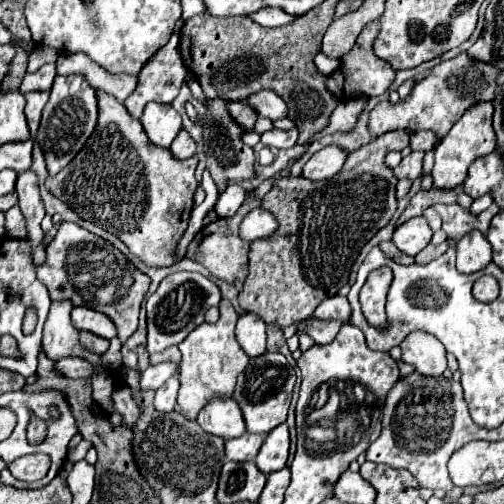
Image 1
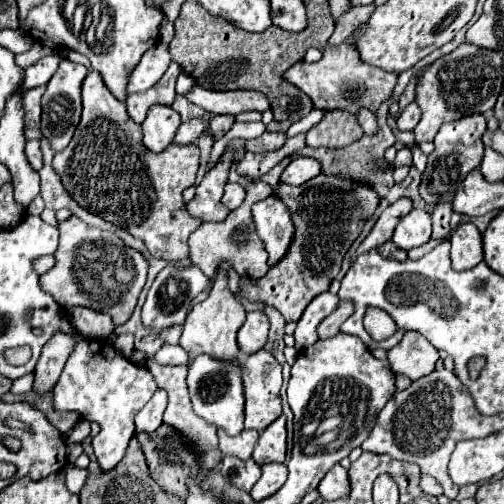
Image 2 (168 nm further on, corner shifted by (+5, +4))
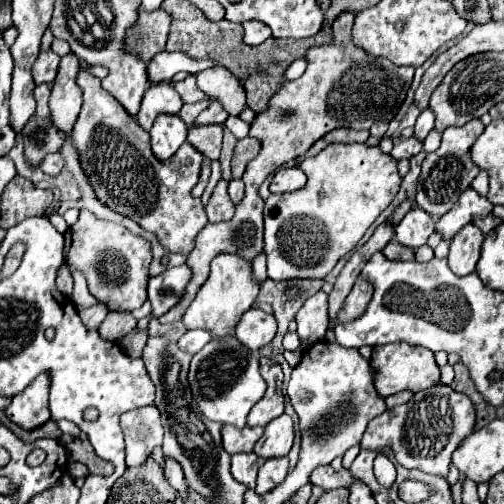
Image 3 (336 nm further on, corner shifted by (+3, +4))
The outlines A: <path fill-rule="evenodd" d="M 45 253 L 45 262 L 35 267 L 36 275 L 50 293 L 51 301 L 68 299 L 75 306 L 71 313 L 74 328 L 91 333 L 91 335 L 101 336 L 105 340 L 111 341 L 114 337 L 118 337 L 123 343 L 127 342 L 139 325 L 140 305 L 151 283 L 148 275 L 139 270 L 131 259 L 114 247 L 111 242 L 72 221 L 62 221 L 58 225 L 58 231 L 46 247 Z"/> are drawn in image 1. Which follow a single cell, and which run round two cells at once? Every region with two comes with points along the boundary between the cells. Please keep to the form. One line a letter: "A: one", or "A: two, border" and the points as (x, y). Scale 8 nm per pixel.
A: two, border (75, 307), (87, 306), (103, 313), (115, 326), (117, 336)

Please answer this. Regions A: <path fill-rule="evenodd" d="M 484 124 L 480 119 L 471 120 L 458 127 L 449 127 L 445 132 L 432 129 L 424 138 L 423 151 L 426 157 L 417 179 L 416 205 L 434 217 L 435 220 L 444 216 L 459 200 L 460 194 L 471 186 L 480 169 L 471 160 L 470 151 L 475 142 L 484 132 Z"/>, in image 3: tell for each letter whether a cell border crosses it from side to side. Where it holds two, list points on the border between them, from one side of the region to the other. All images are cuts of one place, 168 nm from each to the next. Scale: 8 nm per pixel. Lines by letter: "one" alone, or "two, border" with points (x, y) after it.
A: two, border (442, 133), (440, 144), (433, 151), (426, 153)

